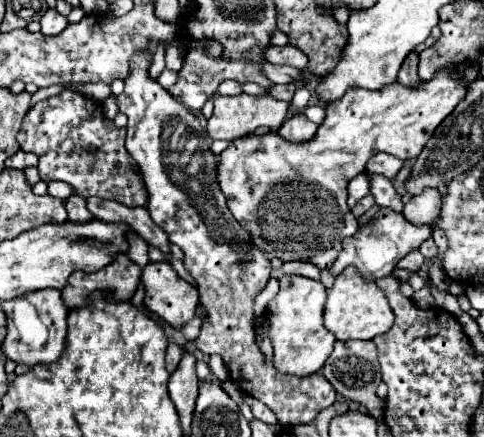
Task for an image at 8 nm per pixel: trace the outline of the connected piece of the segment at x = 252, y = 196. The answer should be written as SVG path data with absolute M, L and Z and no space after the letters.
M437 72L433 80L421 82L419 88L405 88L401 84L385 86L383 90L349 88L343 98L325 106L325 120L317 128L315 138L307 142L287 142L275 132L263 136L251 134L231 142L227 150L219 154L219 186L227 198L227 206L235 220L251 234L255 246L259 246L271 258L281 260L303 260L319 268L331 268L343 240L353 236L359 228L351 208L347 206L347 184L357 174L365 172L367 160L377 154L393 154L401 160L417 158L423 150L423 142L431 138L435 128L445 120L447 114L465 98L467 86L459 82L455 72Z

